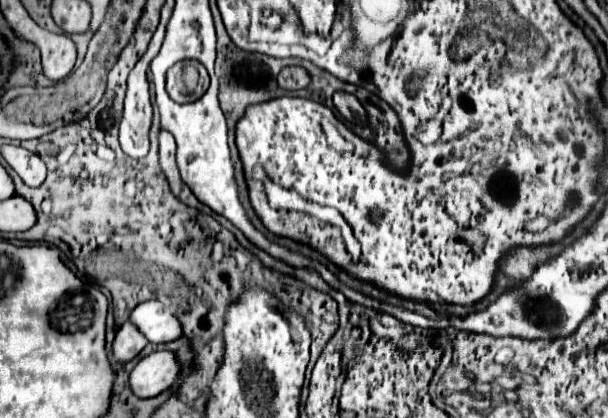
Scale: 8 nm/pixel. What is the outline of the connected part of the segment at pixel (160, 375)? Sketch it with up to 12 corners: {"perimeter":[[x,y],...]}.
{"perimeter":[[169,350],[151,352],[131,372],[139,398],[179,382],[181,364]]}

